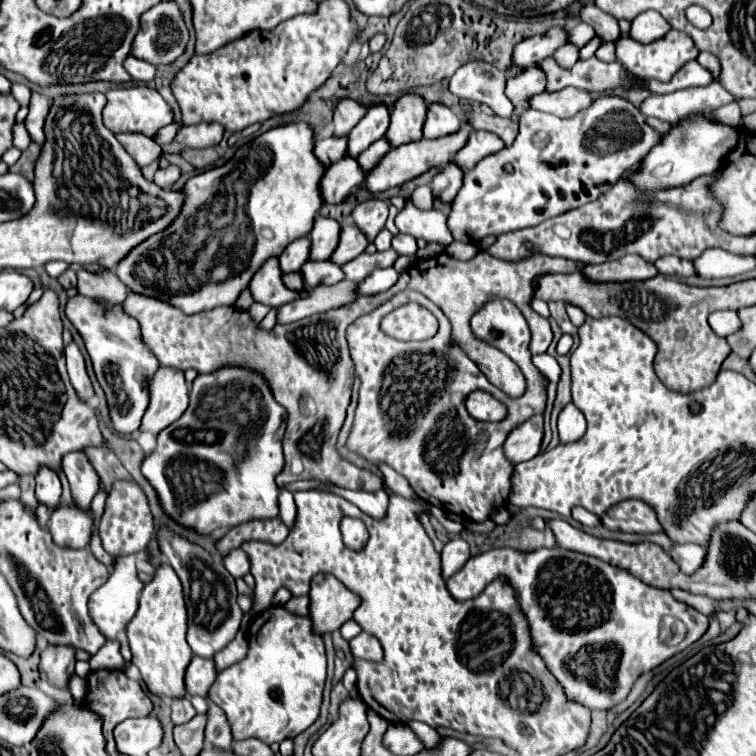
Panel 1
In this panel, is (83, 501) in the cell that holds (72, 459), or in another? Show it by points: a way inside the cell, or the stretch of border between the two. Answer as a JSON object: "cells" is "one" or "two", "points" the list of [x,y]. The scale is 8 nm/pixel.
{"cells":"one","points":[[76,487]]}

